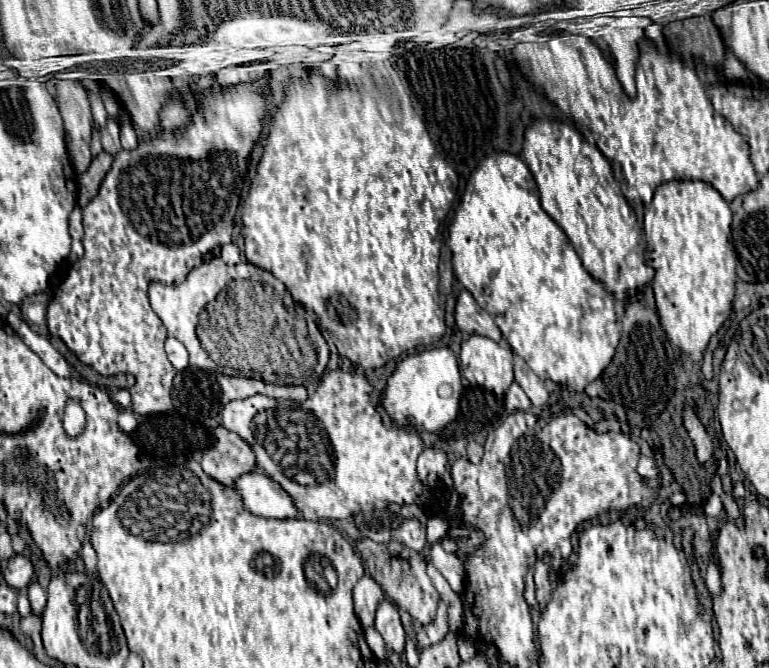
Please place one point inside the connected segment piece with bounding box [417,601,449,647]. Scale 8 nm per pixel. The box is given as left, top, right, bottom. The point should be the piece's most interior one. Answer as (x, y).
(434, 632)

